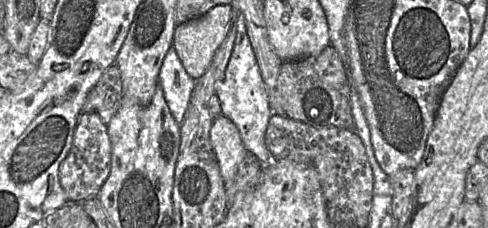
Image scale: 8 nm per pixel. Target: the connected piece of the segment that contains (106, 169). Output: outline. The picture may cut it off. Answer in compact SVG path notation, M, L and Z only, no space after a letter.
M82 112L74 132L72 147L59 168L60 184L68 203L98 198L101 187L110 175L111 152L107 125L97 114Z

